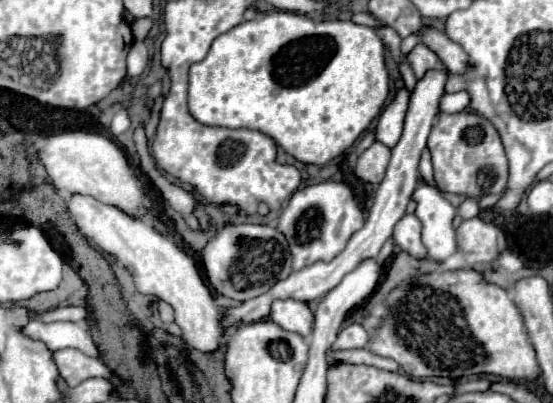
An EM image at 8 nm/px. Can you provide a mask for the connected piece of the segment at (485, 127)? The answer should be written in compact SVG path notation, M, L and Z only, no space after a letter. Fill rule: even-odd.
M461 111L455 115L441 113L433 125L427 147L431 149L435 181L441 191L457 193L465 197L497 195L507 185L507 157L501 145L501 137L493 123L479 117L473 111Z

